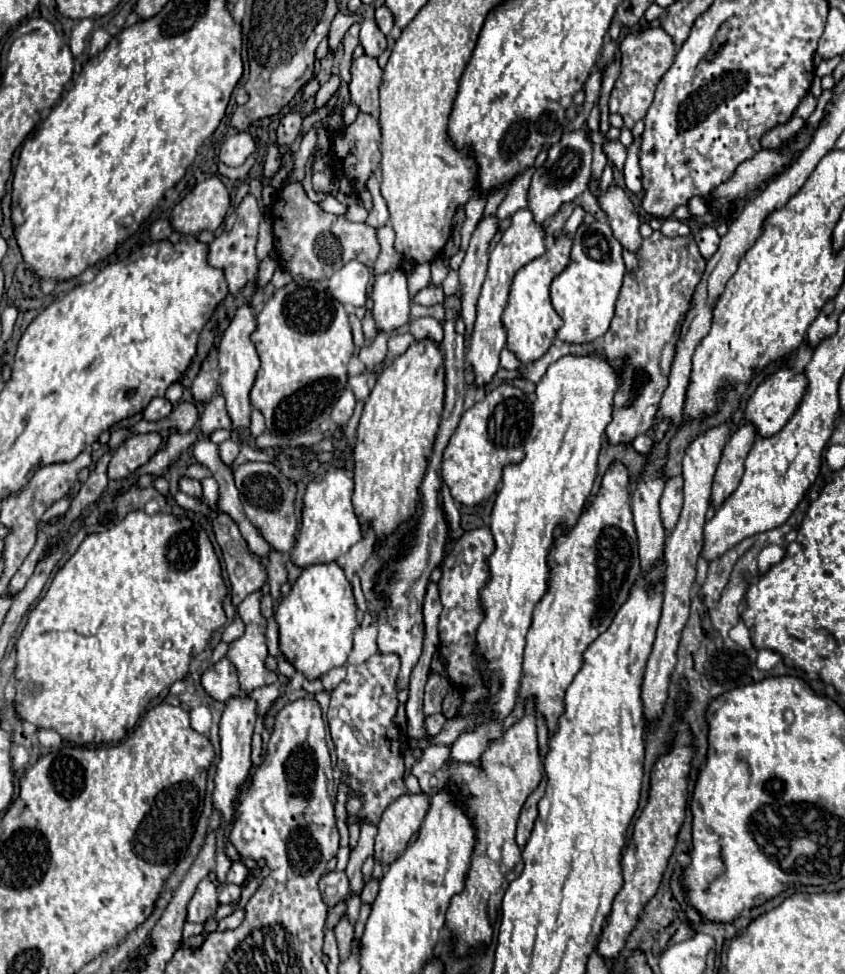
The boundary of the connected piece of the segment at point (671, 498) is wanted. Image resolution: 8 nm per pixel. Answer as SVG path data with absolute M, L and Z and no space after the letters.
M677 475L667 479L665 491L661 495L661 519L667 531L671 531L673 525L677 523L681 505L683 505L683 477Z

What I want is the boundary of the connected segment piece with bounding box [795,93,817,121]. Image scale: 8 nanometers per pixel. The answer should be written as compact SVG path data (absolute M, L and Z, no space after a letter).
M807 93L803 99L801 99L801 105L795 109L795 115L799 115L801 119L809 119L809 115L815 111L817 107L817 97L813 97L811 93Z

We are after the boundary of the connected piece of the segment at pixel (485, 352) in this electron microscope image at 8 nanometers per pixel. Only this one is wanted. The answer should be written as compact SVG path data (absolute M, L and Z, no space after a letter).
M529 207L519 209L511 217L511 225L503 231L501 241L489 255L489 269L487 269L487 277L481 287L481 295L479 295L479 303L477 303L477 321L475 321L475 329L473 329L471 341L469 341L469 349L465 353L467 361L475 369L475 385L477 387L487 385L499 369L499 353L505 347L505 339L507 339L505 327L501 323L501 315L507 307L511 281L523 265L541 257L543 253L545 253L545 225L537 225L533 221L533 213L529 211Z

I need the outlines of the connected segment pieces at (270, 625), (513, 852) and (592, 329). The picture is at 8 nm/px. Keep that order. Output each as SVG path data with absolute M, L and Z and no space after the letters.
M273 617L267 621L267 647L269 647L269 653L277 659L279 657L279 627Z
M533 699L525 701L521 721L505 729L499 741L489 741L489 747L481 755L481 767L451 763L451 787L459 789L461 793L453 795L453 799L465 809L465 815L473 821L473 827L477 829L477 845L473 849L471 867L465 877L465 889L457 897L453 897L447 909L447 927L457 939L459 955L465 955L471 947L479 947L481 943L491 941L493 923L499 915L505 889L523 871L521 849L515 843L515 825L519 819L519 811L529 793L537 789L541 779L543 771L537 747Z
M593 221L591 225L579 225L579 229L573 235L571 261L551 283L553 307L559 313L559 317L565 321L563 327L557 331L559 339L567 343L585 345L605 335L625 275L621 253L623 247L613 237L607 221Z

